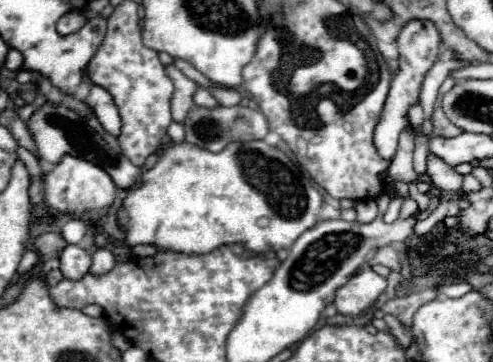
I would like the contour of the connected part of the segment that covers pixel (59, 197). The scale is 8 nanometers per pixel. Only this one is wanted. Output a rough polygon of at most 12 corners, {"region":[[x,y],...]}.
{"region":[[67,154],[45,174],[45,202],[99,220],[117,186]]}

